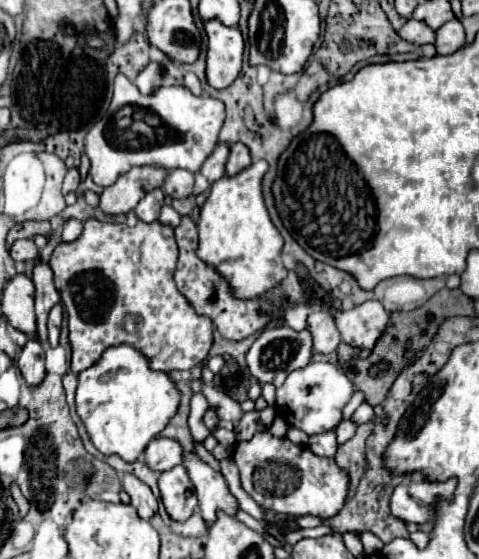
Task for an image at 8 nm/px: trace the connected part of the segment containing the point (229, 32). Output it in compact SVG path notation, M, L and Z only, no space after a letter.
M217 19L205 23L205 33L209 39L205 59L207 83L213 89L225 89L241 71L245 41L237 27L225 27L223 23L217 23Z

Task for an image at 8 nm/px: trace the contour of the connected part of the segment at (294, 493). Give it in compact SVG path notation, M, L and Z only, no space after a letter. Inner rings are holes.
M269 431L255 433L249 441L237 441L233 461L239 467L241 487L245 493L255 503L277 515L313 515L319 519L329 519L345 505L349 493L349 473L341 469L335 459L317 457L307 449L307 445L293 445L287 437L279 439Z

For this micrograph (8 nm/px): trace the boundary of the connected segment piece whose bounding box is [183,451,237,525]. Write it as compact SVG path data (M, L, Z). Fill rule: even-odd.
M183 451L183 467L187 469L187 475L191 483L195 485L197 501L203 519L211 525L215 519L215 511L221 509L225 513L235 515L237 511L237 501L227 489L225 477L209 467L197 453L193 451Z

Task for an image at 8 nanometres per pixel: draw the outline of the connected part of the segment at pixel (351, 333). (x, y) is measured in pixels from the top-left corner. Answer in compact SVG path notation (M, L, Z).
M379 301L361 303L349 311L329 309L329 313L335 319L341 339L357 349L373 349L381 331L389 323L389 313Z

